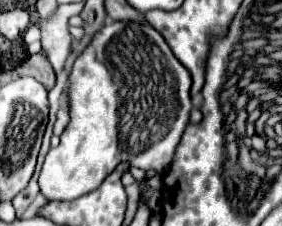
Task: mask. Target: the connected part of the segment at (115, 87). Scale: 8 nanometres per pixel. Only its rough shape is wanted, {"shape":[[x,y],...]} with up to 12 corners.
{"shape":[[145,22],[75,58],[47,200],[169,170],[191,76]]}

